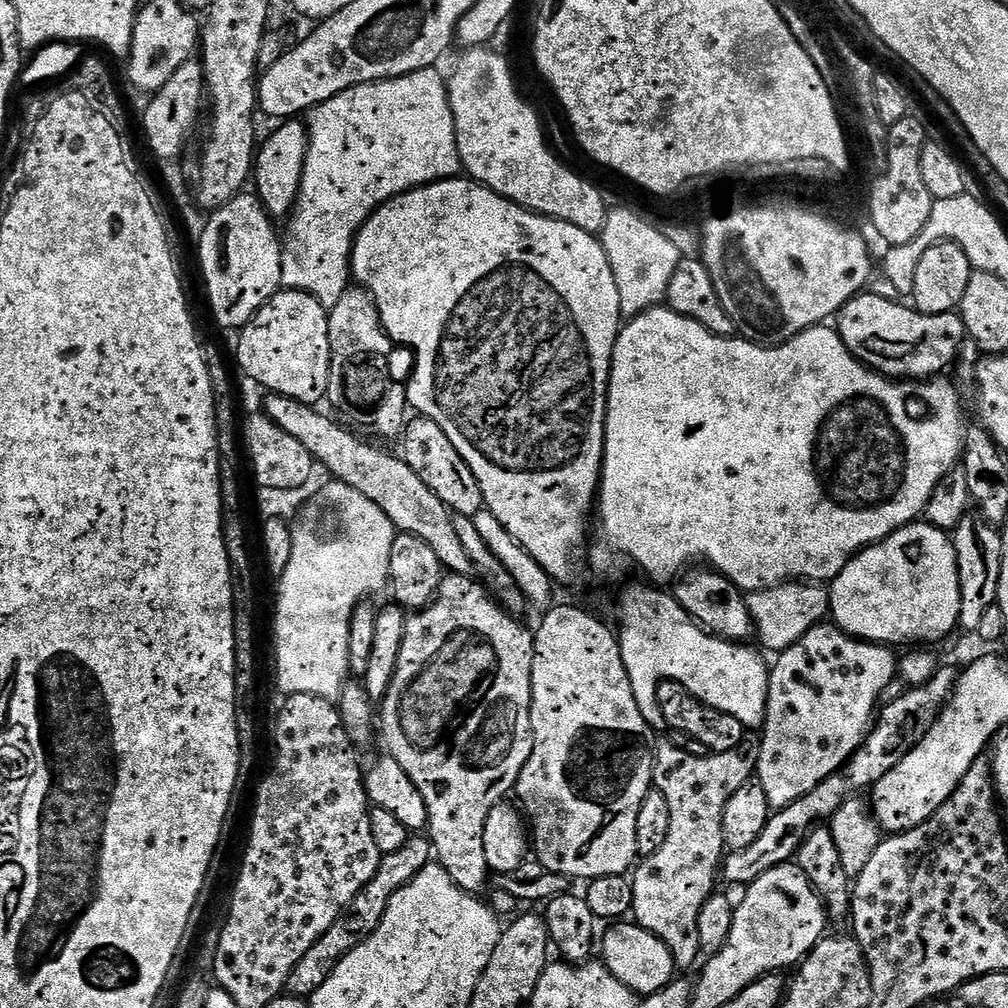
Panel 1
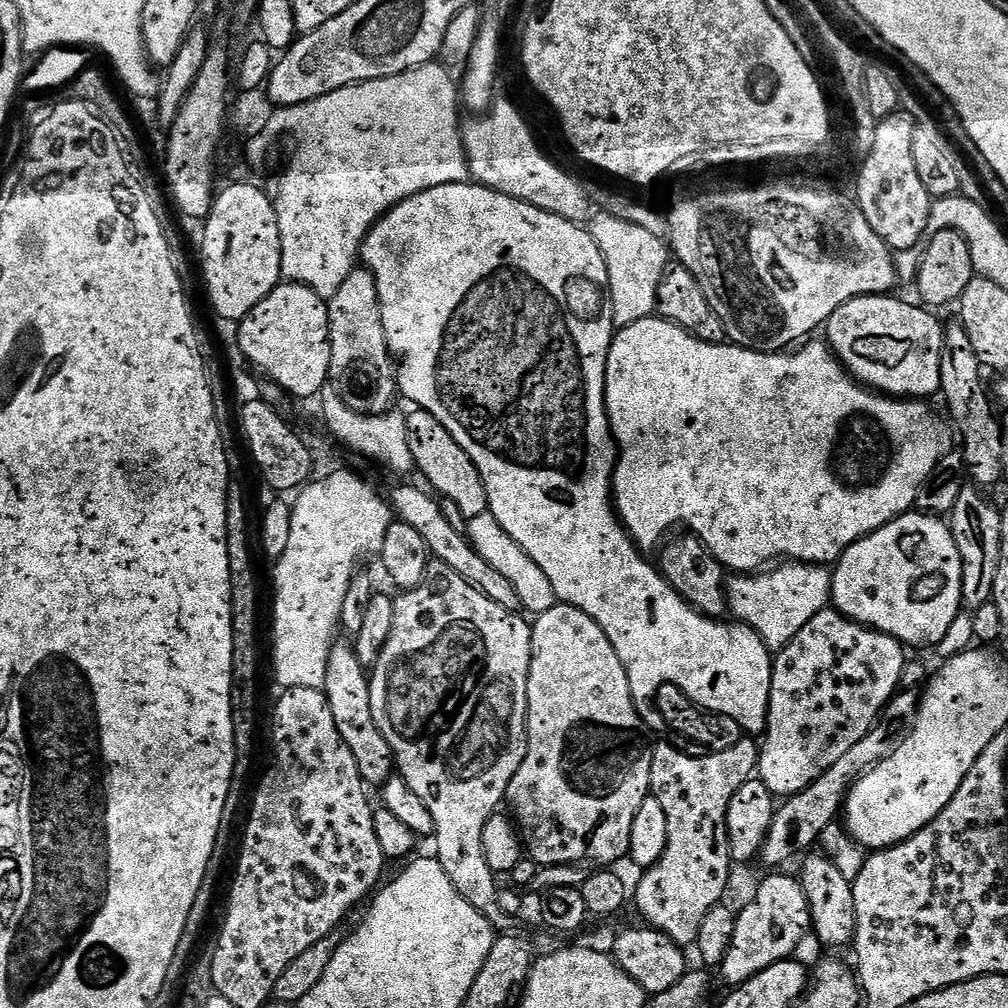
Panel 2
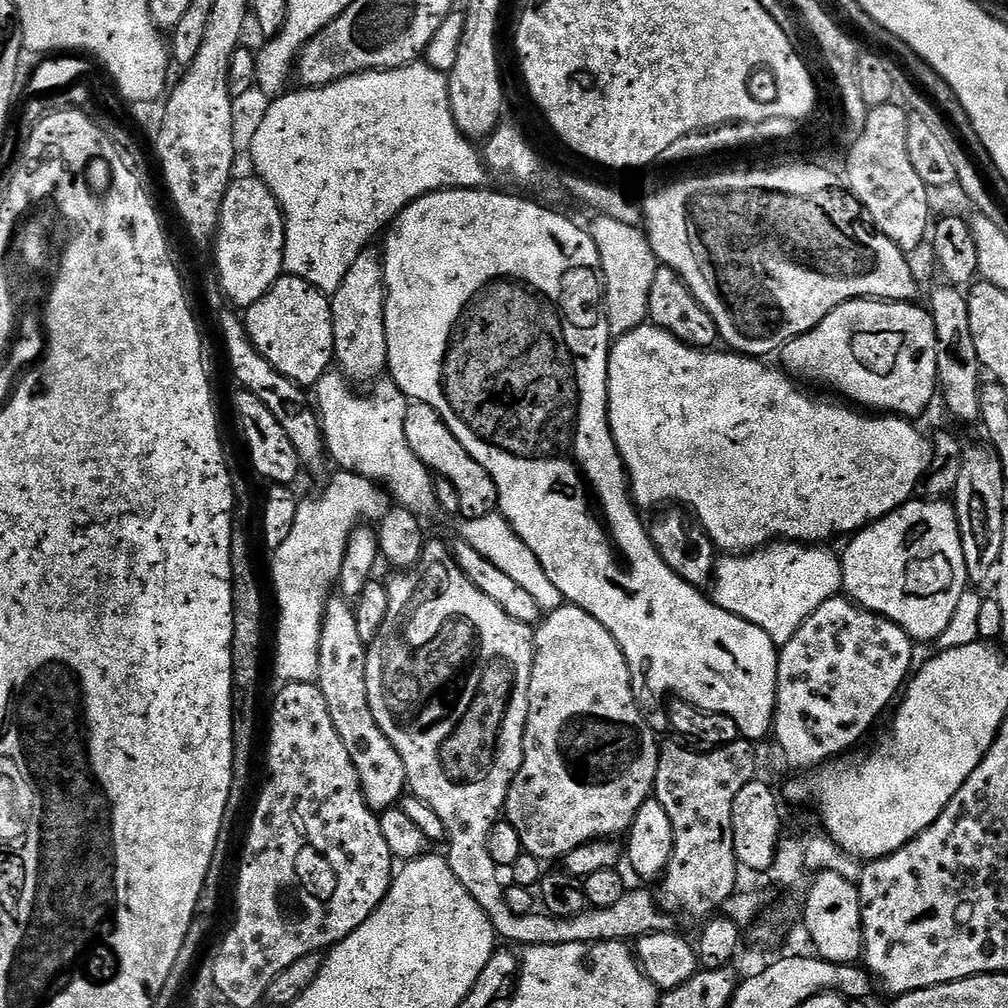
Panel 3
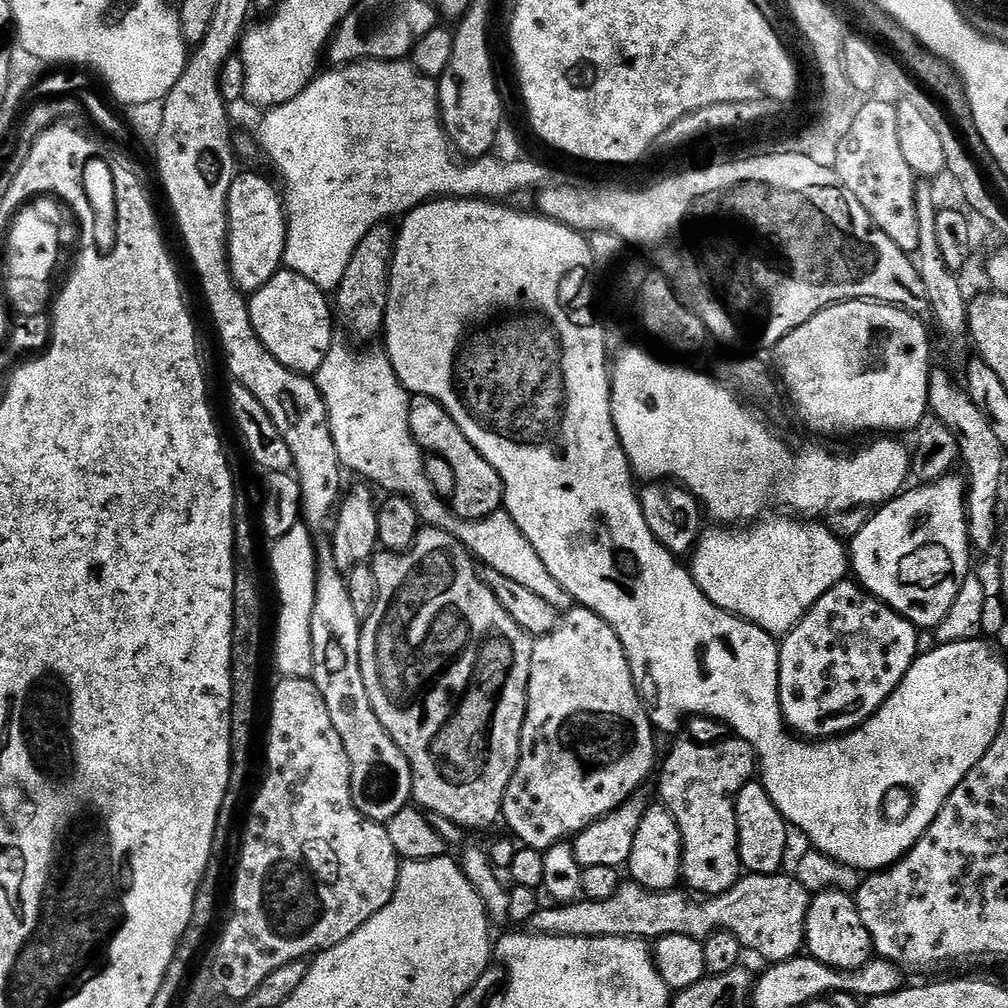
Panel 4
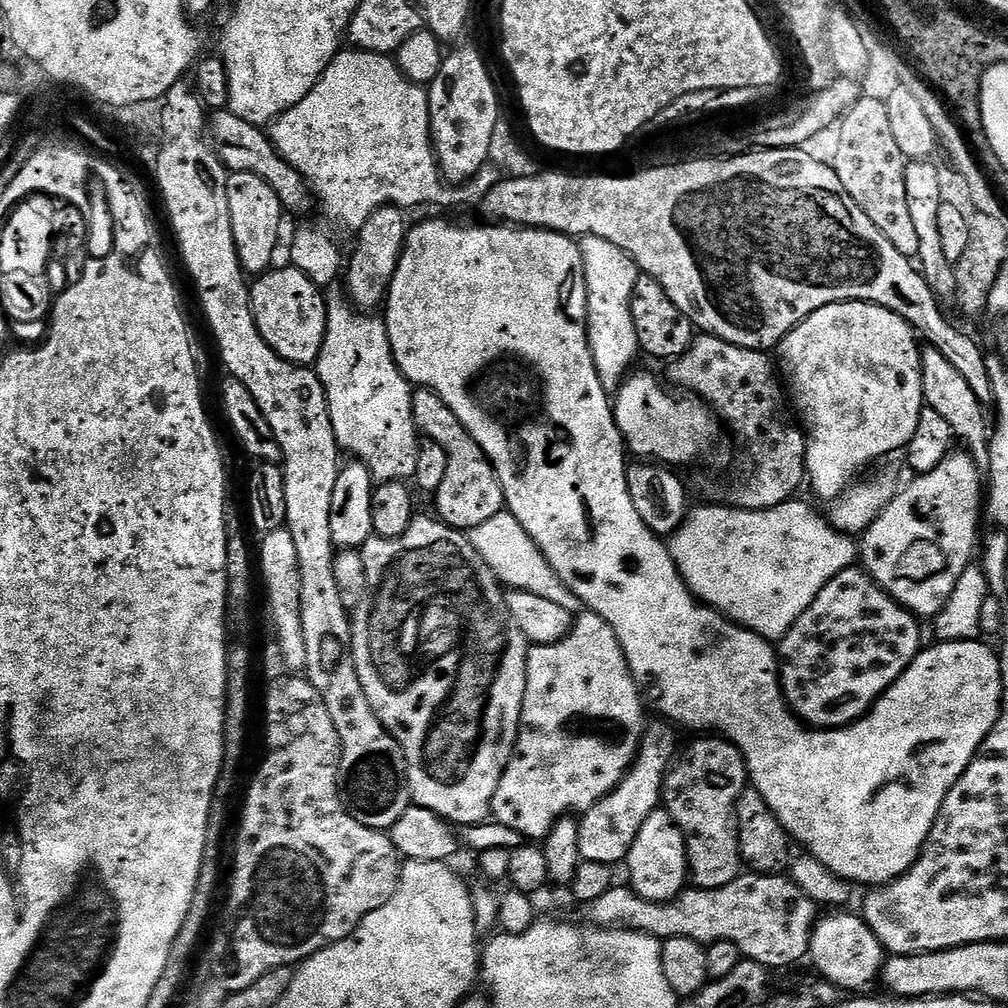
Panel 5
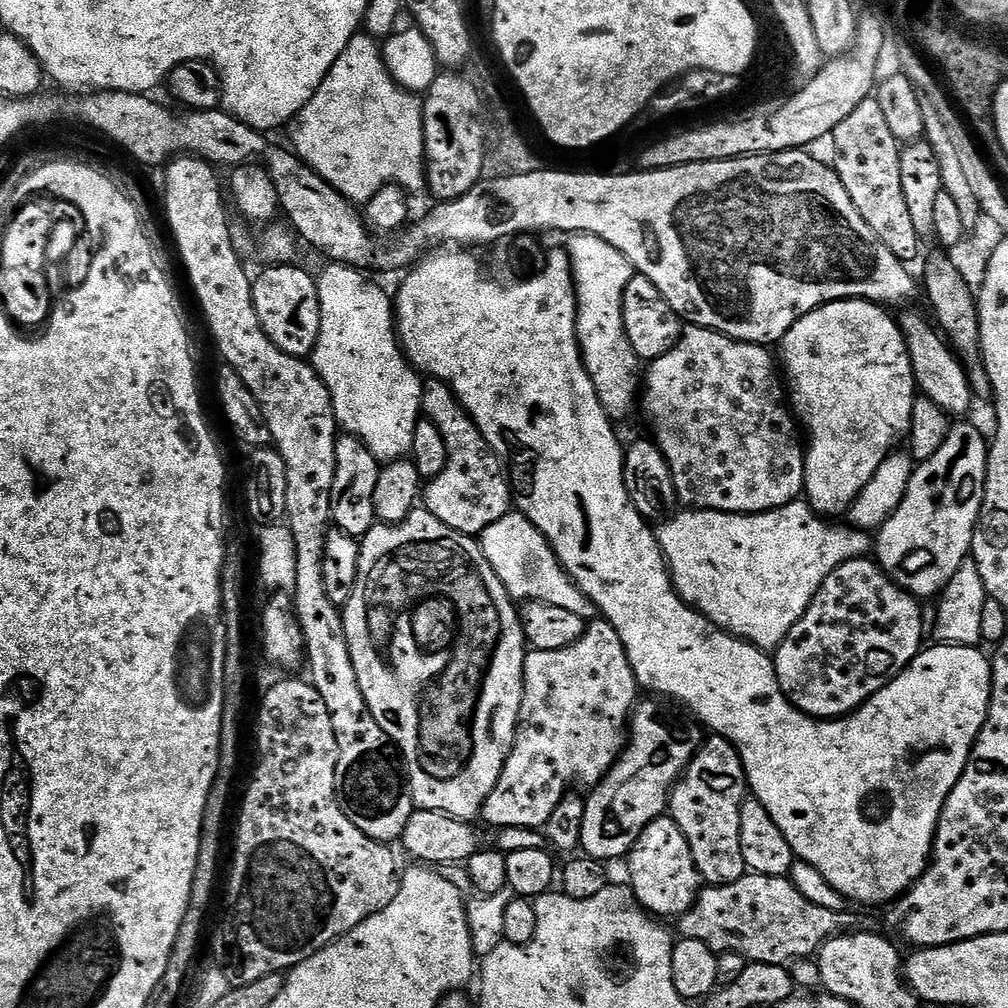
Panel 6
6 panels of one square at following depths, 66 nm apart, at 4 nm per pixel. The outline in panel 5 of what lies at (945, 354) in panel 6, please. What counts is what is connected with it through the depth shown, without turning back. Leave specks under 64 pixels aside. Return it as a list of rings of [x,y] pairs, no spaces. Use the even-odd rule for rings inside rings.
[[[928,346],[921,351],[920,365],[922,366],[922,390],[924,391],[925,405],[934,409],[950,425],[953,437],[959,443],[961,440],[964,443],[961,445],[970,449],[972,459],[977,464],[987,465],[990,420],[989,417],[988,420],[984,417],[985,405],[978,398],[978,394],[974,394],[974,390],[970,390],[966,378],[962,378],[962,374],[958,374],[958,370],[954,370],[954,365],[936,348]]]

